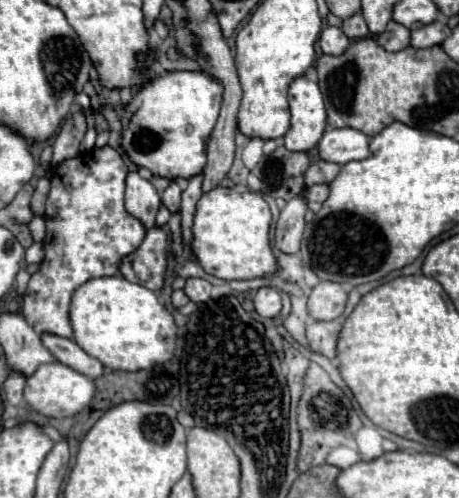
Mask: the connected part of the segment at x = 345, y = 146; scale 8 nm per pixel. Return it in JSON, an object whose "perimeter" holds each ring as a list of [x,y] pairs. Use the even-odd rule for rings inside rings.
{"perimeter":[[[329,129],[323,133],[319,145],[319,157],[323,161],[331,161],[337,165],[345,165],[349,161],[367,159],[369,153],[369,137],[357,129]]]}

